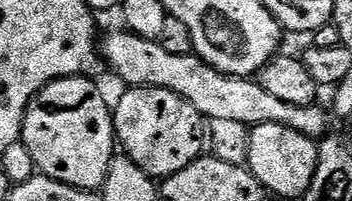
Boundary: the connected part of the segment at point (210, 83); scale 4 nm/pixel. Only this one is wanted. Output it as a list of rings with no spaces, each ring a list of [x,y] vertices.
[[[124,28],[119,29],[105,38],[103,35],[102,58],[107,69],[109,66],[125,82],[125,87],[166,88],[182,96],[182,100],[190,100],[190,104],[194,104],[194,108],[198,108],[198,112],[208,120],[234,120],[235,123],[249,128],[258,124],[282,124],[313,140],[319,140],[329,133],[330,114],[325,107],[324,111],[320,104],[286,104],[283,100],[277,100],[271,92],[266,92],[259,80],[223,74],[196,57],[195,53],[174,56],[171,52],[166,52],[166,48],[162,48],[159,42],[142,40],[142,36],[130,34]]]

